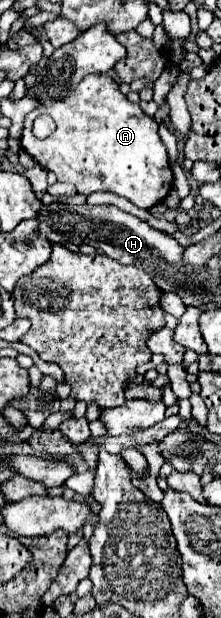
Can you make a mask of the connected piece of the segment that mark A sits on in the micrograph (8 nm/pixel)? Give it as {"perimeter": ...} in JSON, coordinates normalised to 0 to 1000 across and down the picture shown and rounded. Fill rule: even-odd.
{"perimeter":[[[398,121],[290,163],[244,163],[217,173],[172,173],[136,180],[109,196],[90,235],[145,257],[163,257],[190,273],[253,280],[262,293],[335,296],[353,312],[371,316],[407,316],[425,309],[498,309],[543,319],[570,319],[633,338],[679,338],[688,332],[742,325],[787,296],[751,238],[715,222],[715,199],[661,183],[643,183],[633,170],[588,167],[570,154],[543,150],[534,134],[489,121]],[[181,183],[217,183],[253,196],[253,215],[235,215],[199,228],[154,228],[145,196]]]}

